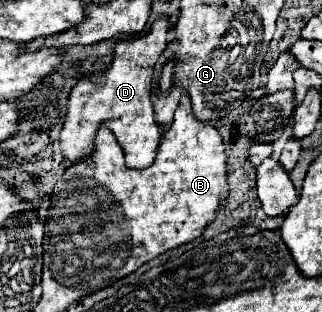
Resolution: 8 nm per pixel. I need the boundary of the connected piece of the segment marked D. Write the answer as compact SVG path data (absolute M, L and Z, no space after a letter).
M164 19L156 21L144 37L132 41L118 41L116 55L110 67L106 69L106 81L94 85L90 79L82 79L70 93L68 99L68 113L64 127L60 131L60 149L68 163L78 163L86 159L96 149L96 131L104 123L120 143L126 167L130 169L144 169L154 163L156 147L160 143L160 127L154 121L154 109L150 101L150 83L152 83L152 69L162 55L168 43L168 23Z

